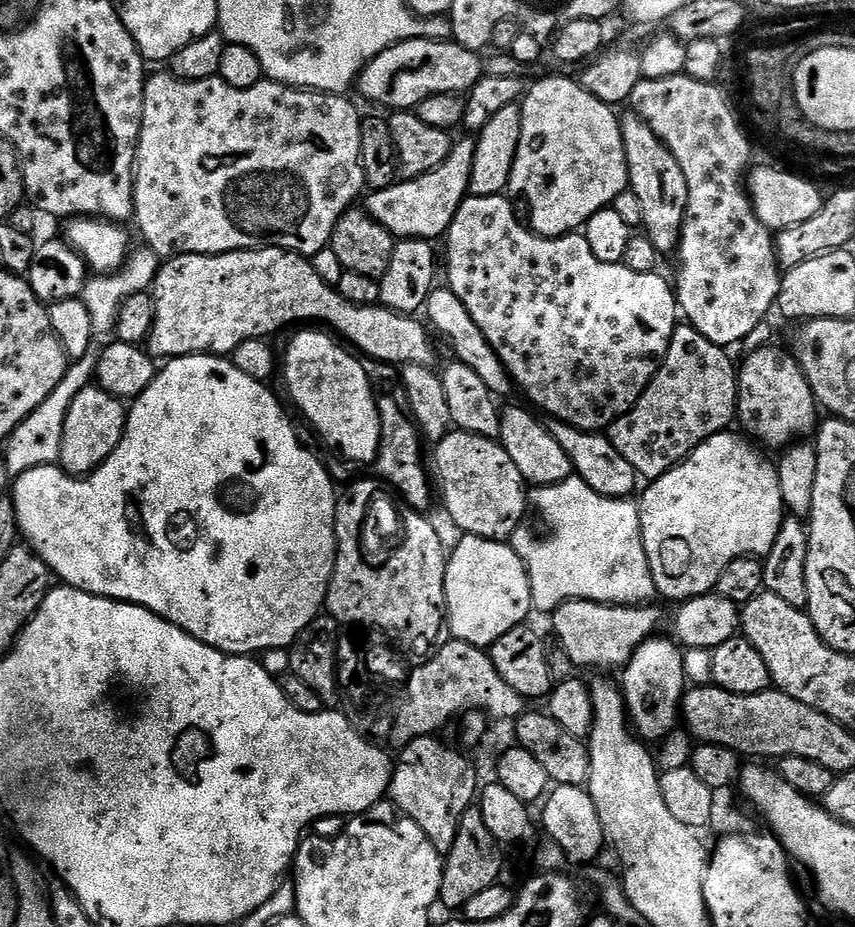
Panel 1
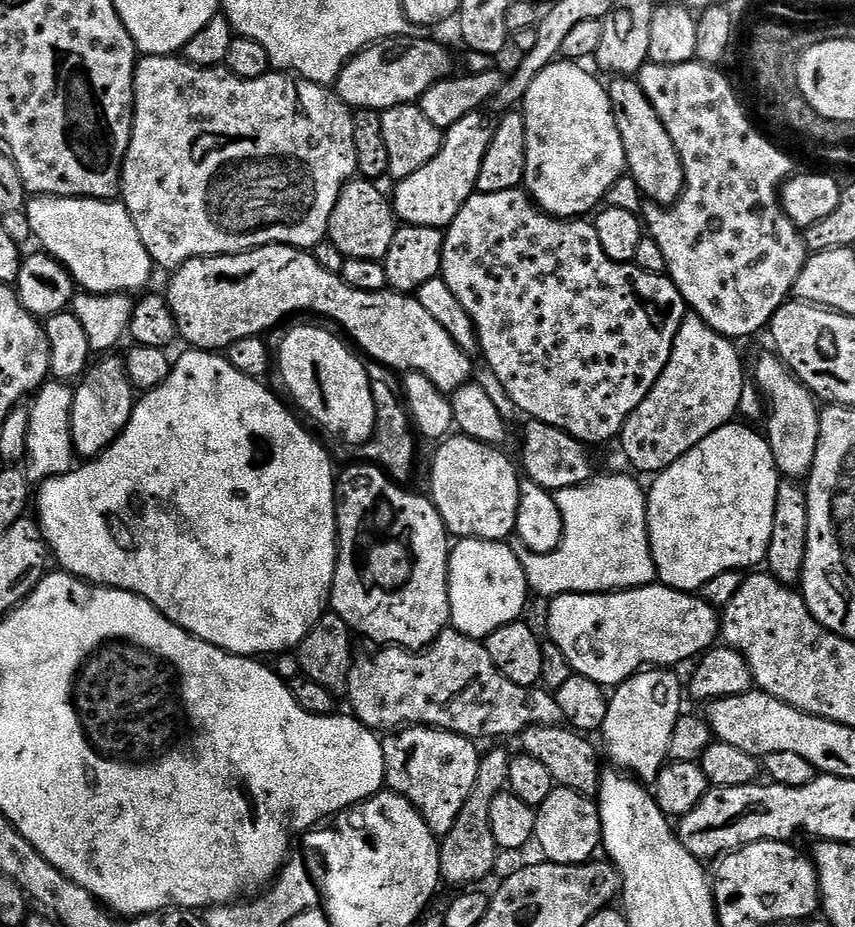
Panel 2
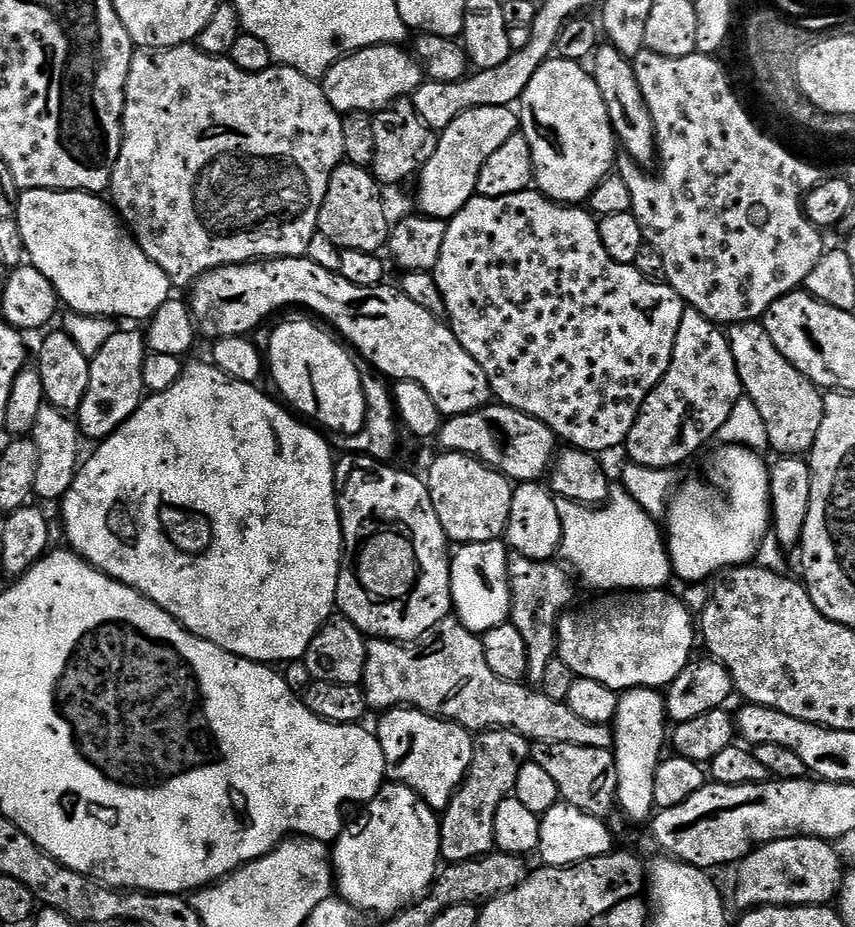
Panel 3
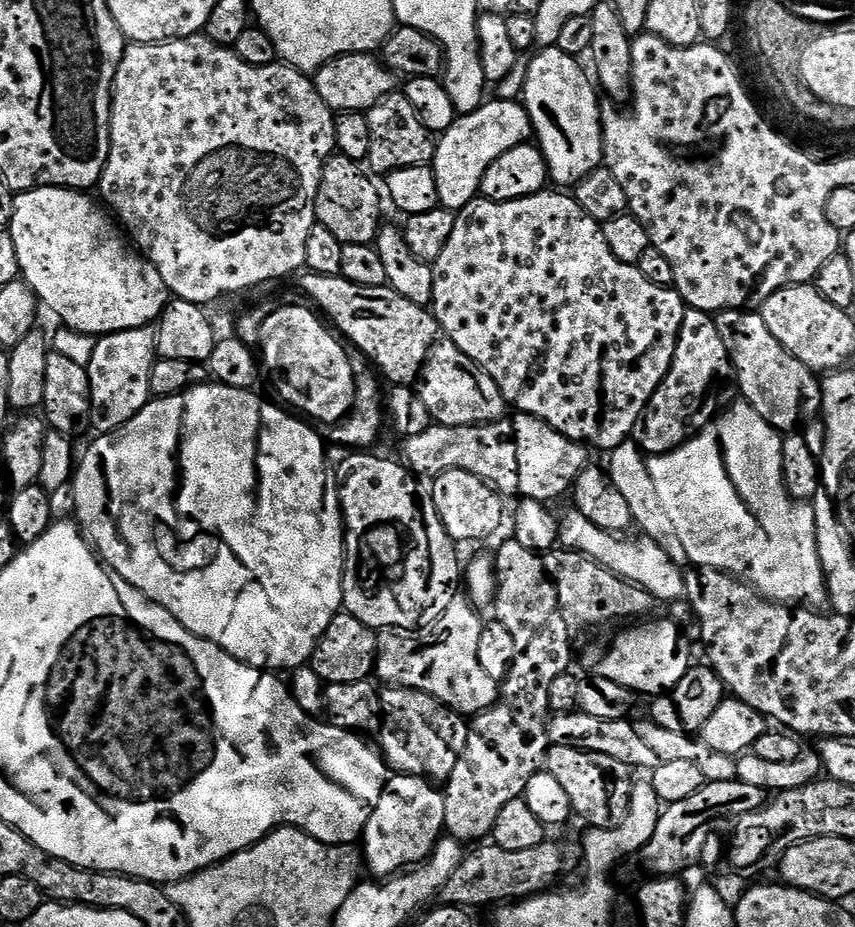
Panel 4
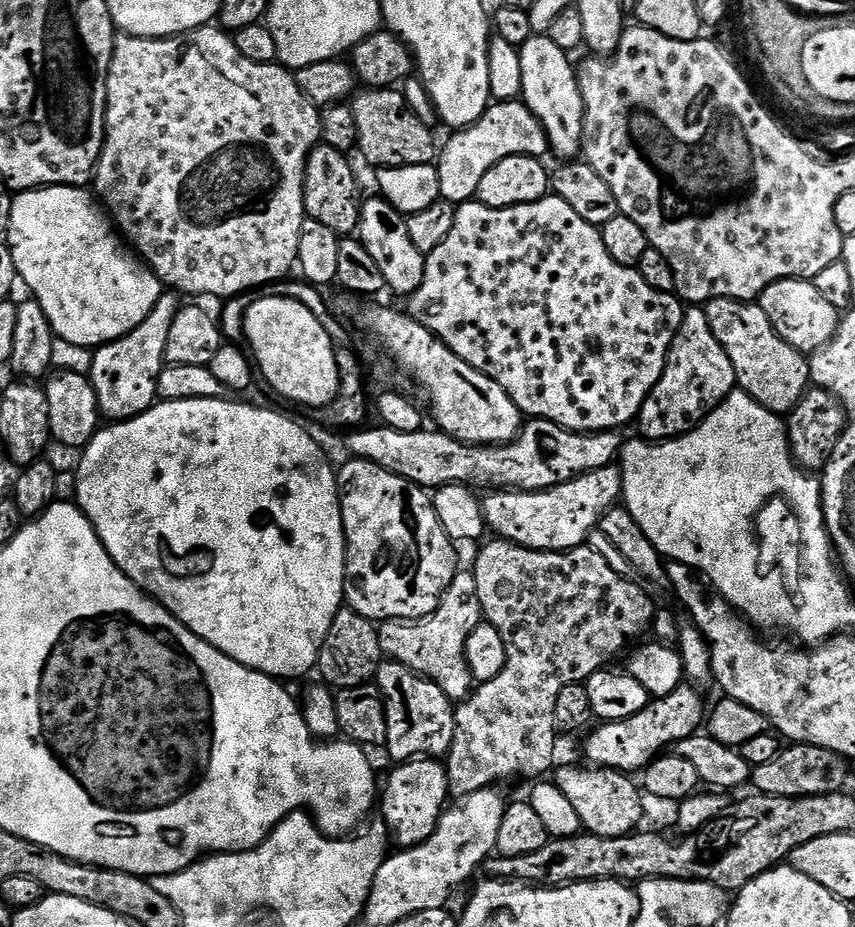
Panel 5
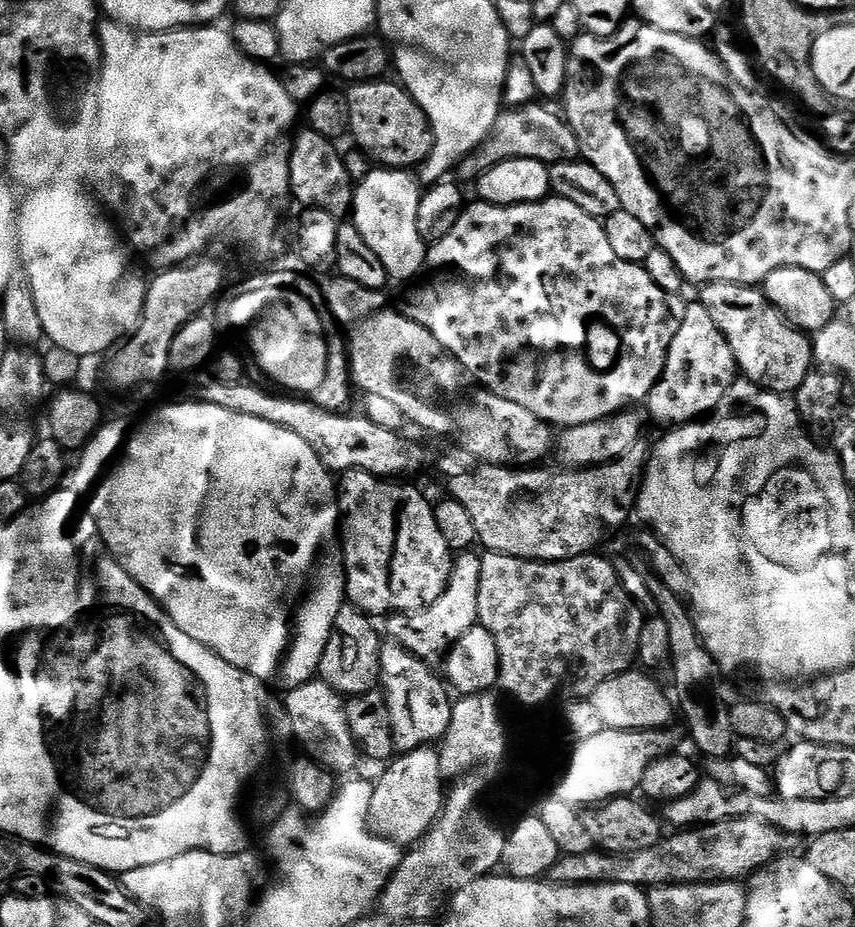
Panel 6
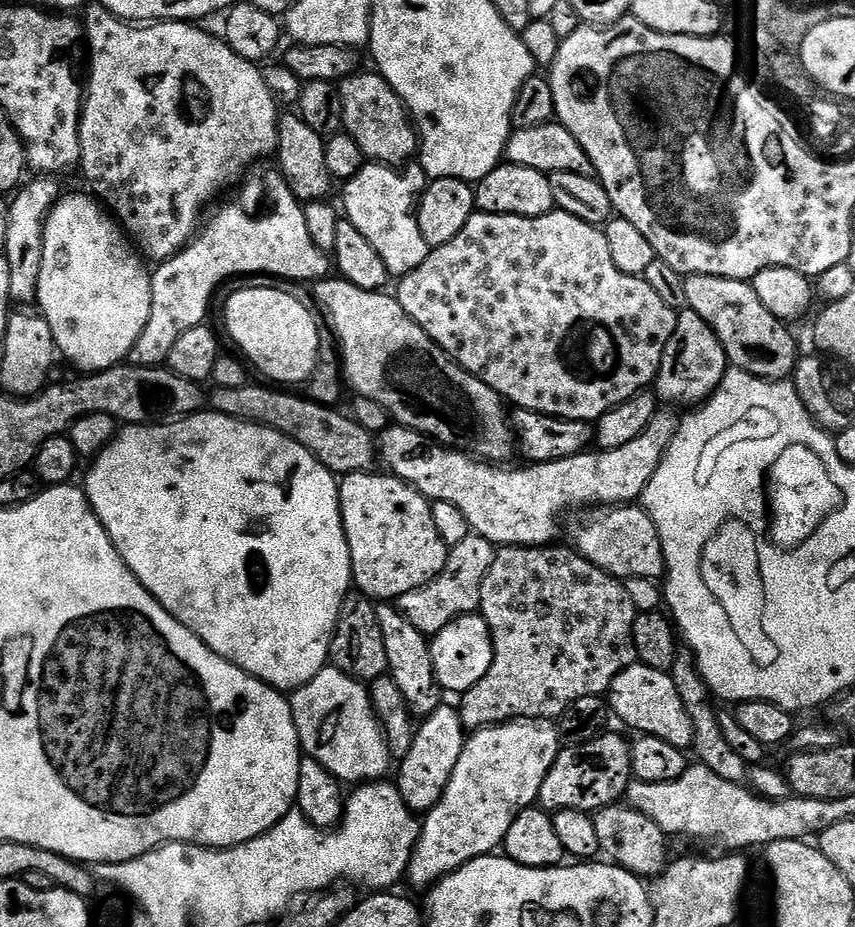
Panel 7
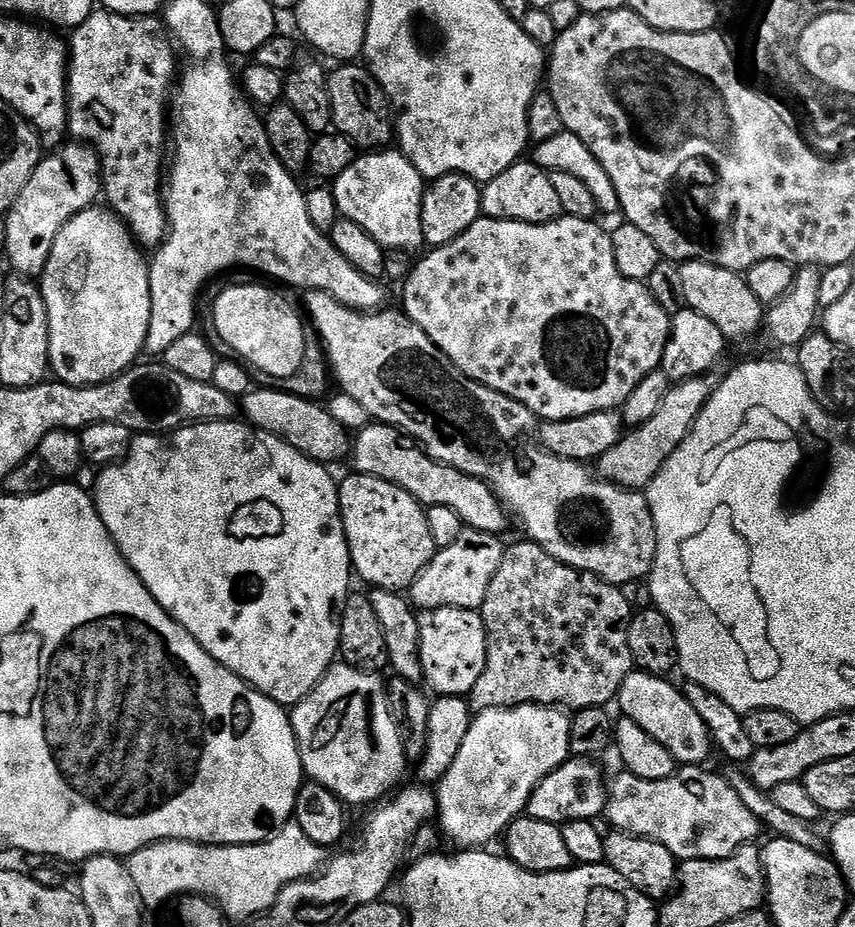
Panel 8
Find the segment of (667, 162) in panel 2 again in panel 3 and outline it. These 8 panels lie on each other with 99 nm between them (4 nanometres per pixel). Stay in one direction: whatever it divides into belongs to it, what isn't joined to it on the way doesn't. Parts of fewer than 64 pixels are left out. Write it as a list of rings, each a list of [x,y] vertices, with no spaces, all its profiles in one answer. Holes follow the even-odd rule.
[[[604,42],[597,47],[590,57],[590,71],[594,82],[598,86],[598,94],[602,94],[602,102],[606,102],[606,114],[612,123],[612,131],[615,132],[617,141],[628,151],[628,156],[636,164],[648,164],[657,159],[658,149],[656,146],[656,127],[654,118],[646,106],[646,98],[642,94],[642,86],[638,86],[638,78],[634,74],[634,66],[629,57],[622,54],[622,50],[615,45]]]

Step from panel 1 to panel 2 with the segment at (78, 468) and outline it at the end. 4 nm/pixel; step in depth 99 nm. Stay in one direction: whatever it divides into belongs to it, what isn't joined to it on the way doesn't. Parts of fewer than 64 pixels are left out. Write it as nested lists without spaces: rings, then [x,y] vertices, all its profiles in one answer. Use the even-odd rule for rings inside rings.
[[[116,354],[97,359],[75,385],[72,394],[72,447],[75,455],[95,458],[105,452],[120,437],[120,431],[127,428],[133,410],[134,389],[128,381],[127,363],[121,357],[119,360]]]

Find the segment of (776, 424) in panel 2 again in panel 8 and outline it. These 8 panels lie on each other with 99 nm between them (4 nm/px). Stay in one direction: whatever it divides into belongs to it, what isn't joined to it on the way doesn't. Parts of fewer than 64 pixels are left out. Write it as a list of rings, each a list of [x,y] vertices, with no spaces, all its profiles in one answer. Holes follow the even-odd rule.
[[[686,260],[678,267],[682,278],[682,294],[687,307],[702,318],[710,318],[718,330],[722,330],[725,341],[744,340],[761,331],[766,315],[765,305],[750,290],[747,279],[741,273],[731,272],[717,264],[705,264],[703,260]]]

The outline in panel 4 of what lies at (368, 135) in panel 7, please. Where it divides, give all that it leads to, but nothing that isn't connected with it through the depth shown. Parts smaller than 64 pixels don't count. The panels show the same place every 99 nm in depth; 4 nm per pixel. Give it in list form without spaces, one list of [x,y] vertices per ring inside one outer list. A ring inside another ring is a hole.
[[[403,91],[391,92],[383,100],[379,100],[373,108],[368,109],[366,115],[370,122],[370,154],[366,164],[373,173],[387,174],[431,165],[436,157],[437,137],[426,126],[422,126],[418,110],[410,106]]]

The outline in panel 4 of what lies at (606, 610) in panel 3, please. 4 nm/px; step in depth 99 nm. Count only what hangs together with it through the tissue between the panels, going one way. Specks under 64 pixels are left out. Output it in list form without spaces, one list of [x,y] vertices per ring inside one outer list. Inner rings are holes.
[[[670,618],[651,620],[625,627],[628,628],[625,632],[618,633],[600,665],[594,668],[595,675],[610,678],[610,682],[618,682],[618,686],[626,686],[633,693],[645,692],[648,698],[655,698],[678,686],[690,667],[688,644],[680,633],[683,632],[681,625]]]

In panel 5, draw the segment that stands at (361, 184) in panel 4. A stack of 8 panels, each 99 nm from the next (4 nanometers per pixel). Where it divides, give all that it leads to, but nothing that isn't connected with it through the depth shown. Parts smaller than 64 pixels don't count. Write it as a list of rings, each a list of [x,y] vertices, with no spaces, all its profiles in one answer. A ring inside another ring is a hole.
[[[319,143],[308,156],[308,173],[304,183],[304,215],[314,222],[322,222],[342,238],[348,238],[359,229],[362,193],[354,178],[352,161],[334,146]]]

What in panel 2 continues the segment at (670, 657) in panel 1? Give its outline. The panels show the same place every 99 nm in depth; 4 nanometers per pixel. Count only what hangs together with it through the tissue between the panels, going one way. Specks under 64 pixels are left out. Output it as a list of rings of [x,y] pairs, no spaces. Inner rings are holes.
[[[641,670],[635,676],[625,680],[623,684],[615,685],[611,693],[606,722],[602,729],[602,737],[608,743],[608,752],[617,769],[631,774],[641,782],[655,781],[656,776],[669,763],[670,737],[674,735],[674,726],[682,715],[680,708],[680,692],[682,696],[682,680],[675,676],[672,670]]]

